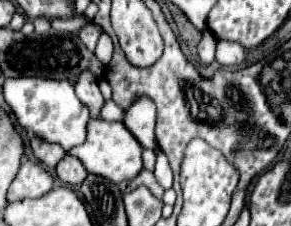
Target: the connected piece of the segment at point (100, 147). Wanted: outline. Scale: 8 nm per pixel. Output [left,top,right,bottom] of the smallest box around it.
[69,117,143,183]

